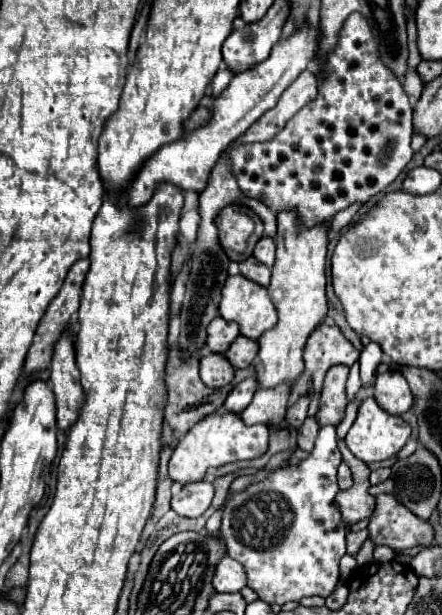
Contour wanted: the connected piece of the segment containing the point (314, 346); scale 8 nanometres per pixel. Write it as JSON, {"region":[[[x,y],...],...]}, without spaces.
{"region":[[[319,324],[311,332],[303,348],[303,362],[305,362],[305,368],[313,376],[313,388],[315,388],[309,414],[317,412],[319,394],[321,394],[321,386],[323,386],[323,378],[327,370],[335,364],[343,364],[351,368],[357,360],[359,360],[359,352],[345,340],[341,330],[335,330],[327,324]]]}

